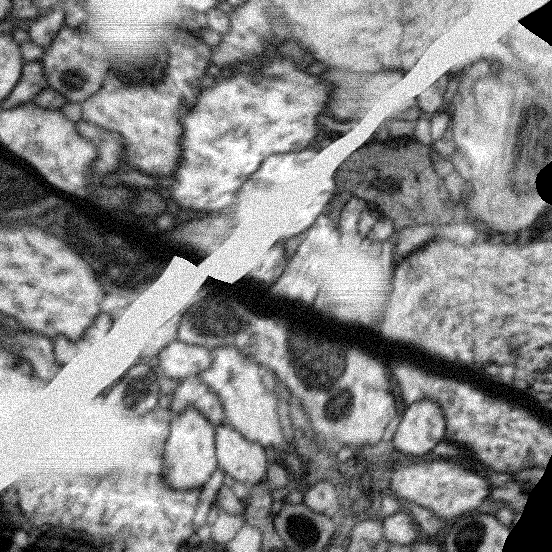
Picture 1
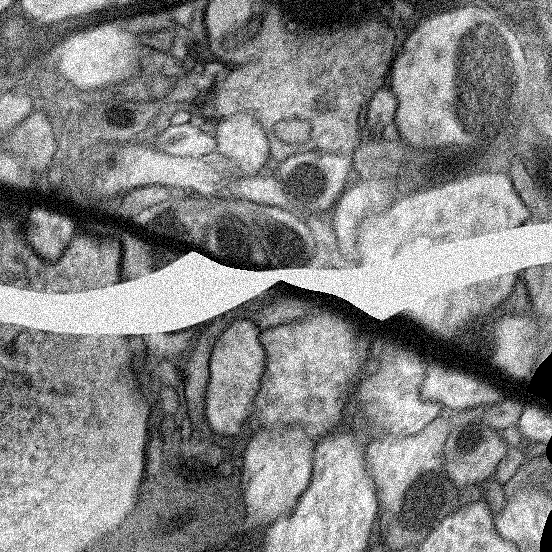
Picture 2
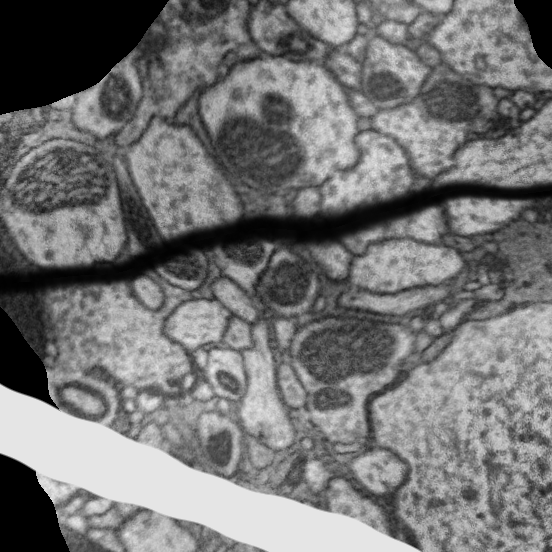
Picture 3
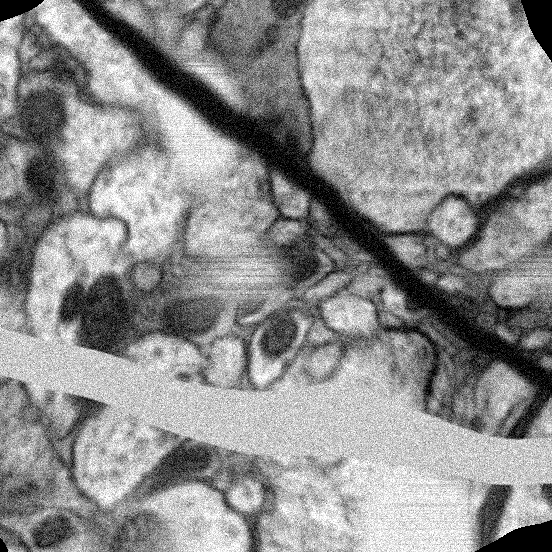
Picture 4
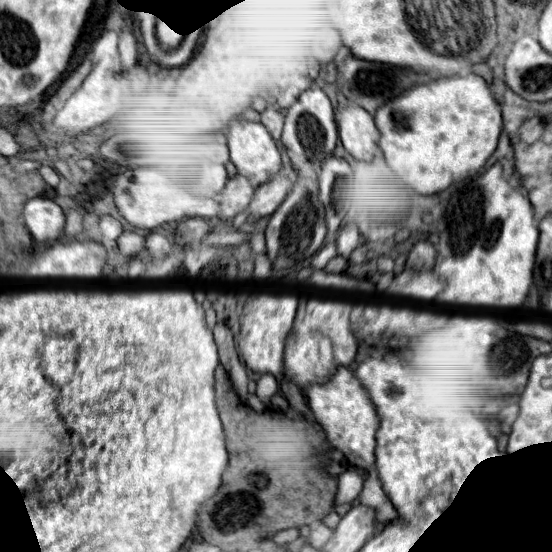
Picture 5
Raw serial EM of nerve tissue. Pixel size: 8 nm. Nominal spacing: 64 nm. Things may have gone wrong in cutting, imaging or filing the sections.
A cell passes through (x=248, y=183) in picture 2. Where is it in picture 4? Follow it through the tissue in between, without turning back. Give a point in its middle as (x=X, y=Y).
(x=321, y=290)

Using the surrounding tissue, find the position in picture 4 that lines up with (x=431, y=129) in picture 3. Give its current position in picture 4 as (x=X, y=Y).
(x=78, y=136)

